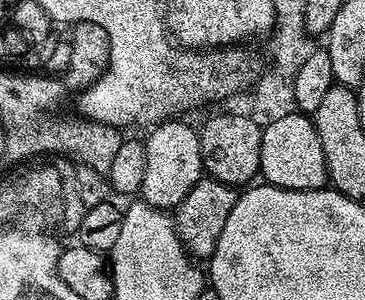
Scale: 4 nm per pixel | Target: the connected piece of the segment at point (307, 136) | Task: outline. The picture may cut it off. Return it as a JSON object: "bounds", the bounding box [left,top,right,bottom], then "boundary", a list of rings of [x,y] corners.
{"bounds":[260,112,328,190],"boundary":[[[295,112],[262,127],[260,174],[269,185],[279,186],[285,190],[327,189],[328,168],[313,117]]]}

